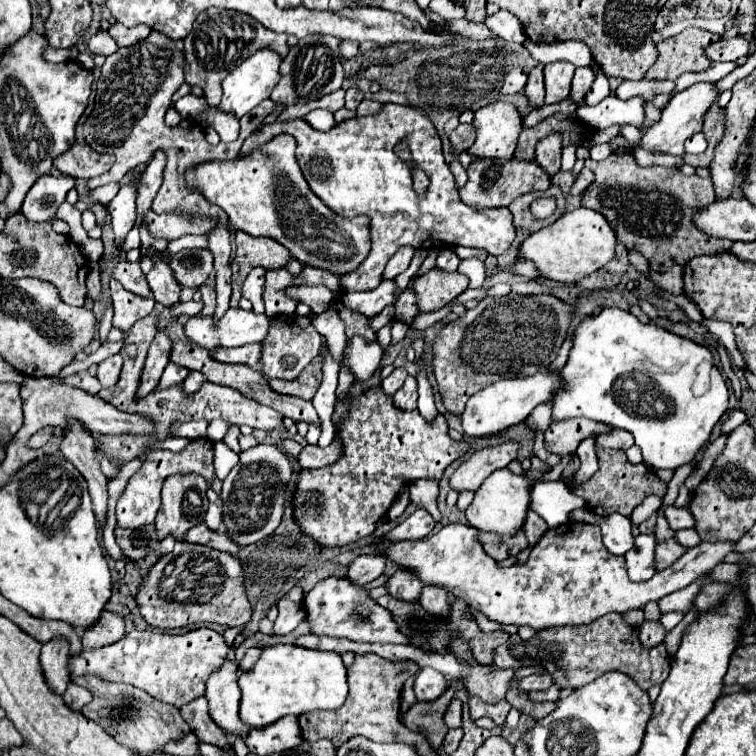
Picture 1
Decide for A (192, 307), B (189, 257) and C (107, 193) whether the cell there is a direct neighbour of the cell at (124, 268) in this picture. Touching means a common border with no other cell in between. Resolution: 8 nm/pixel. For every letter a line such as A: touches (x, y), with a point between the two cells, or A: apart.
A: apart
B: apart
C: apart

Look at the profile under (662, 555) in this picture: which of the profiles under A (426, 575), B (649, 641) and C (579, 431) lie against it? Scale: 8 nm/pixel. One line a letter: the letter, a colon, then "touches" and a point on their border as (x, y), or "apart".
A: touches (672, 562)
B: apart
C: apart

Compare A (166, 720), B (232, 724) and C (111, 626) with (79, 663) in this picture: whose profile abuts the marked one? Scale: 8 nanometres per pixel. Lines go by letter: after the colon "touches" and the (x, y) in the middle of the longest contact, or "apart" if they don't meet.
A: touches (128, 684)
B: touches (209, 677)
C: touches (106, 644)

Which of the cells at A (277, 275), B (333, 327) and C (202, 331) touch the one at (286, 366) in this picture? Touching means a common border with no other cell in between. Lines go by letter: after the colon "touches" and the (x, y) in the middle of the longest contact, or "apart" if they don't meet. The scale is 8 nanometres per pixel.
A: touches (282, 313)
B: touches (316, 330)
C: touches (267, 330)

